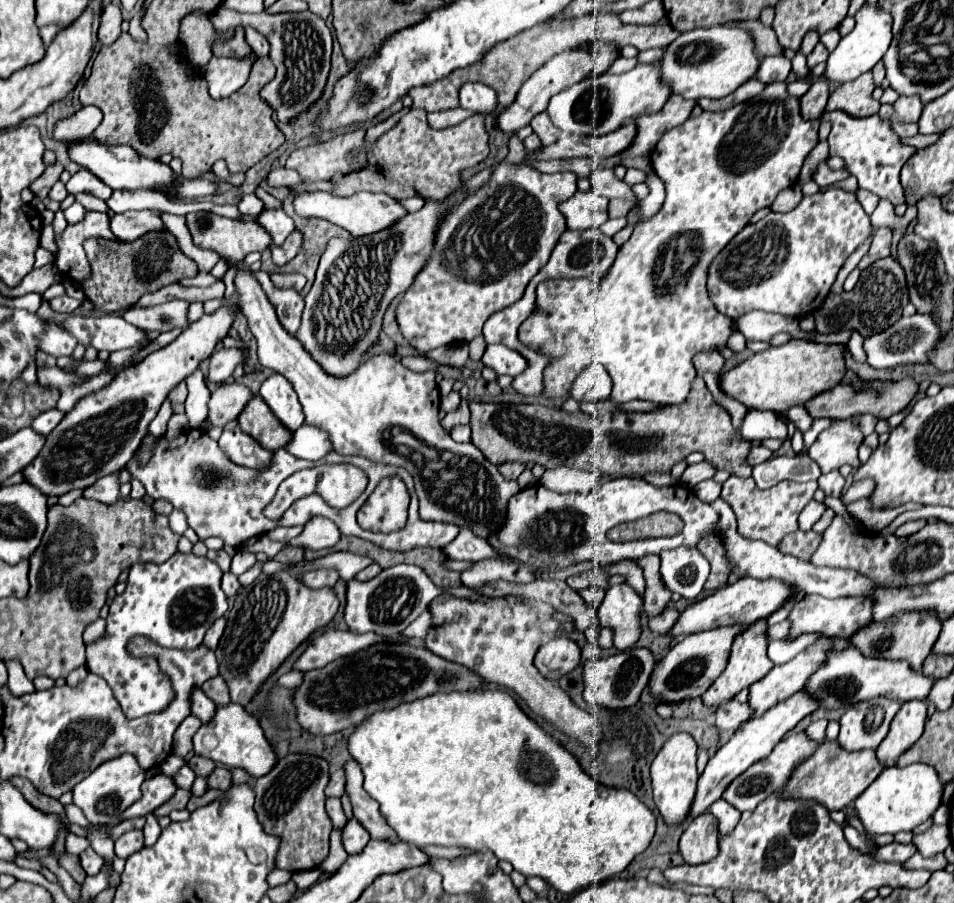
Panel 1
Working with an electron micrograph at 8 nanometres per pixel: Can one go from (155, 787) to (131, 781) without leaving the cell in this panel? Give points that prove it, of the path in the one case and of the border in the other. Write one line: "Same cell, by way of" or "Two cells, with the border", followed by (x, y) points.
Two cells, with the border (118, 821), (121, 813), (125, 812), (126, 808), (129, 808), (136, 800), (141, 798), (141, 787), (145, 779)

